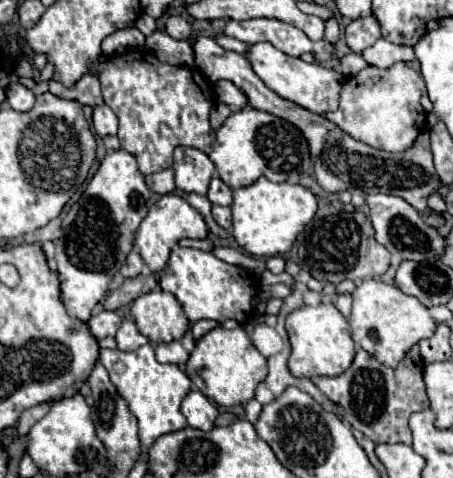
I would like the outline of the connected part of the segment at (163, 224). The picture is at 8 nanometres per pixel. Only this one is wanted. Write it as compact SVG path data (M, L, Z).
M165 194L161 196L147 212L147 216L143 218L139 230L135 232L135 246L141 254L141 258L145 260L145 264L153 270L159 272L165 268L171 248L181 240L181 238L207 238L207 224L203 220L203 216L189 206L181 196L177 194Z

